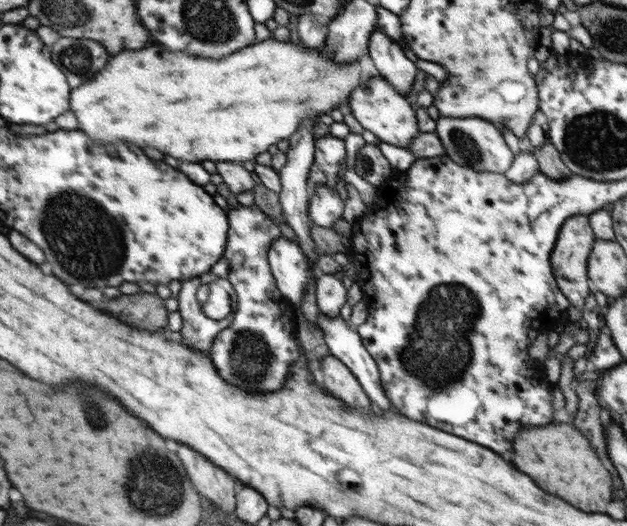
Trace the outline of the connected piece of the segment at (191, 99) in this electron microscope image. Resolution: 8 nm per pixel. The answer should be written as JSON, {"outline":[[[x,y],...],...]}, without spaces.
{"outline":[[[269,35],[267,40],[249,44],[249,48],[241,48],[239,52],[233,52],[225,58],[219,60],[211,60],[211,58],[201,58],[201,56],[191,56],[185,52],[169,52],[167,48],[159,46],[149,46],[149,48],[141,48],[139,52],[119,52],[119,54],[110,55],[105,68],[101,68],[101,72],[87,84],[77,86],[77,90],[73,89],[71,96],[71,110],[77,121],[77,129],[83,132],[89,132],[89,136],[93,136],[93,140],[97,142],[115,142],[115,140],[127,140],[133,142],[137,146],[153,146],[163,154],[169,154],[177,160],[185,160],[185,162],[201,162],[201,160],[211,160],[211,162],[219,163],[221,161],[231,161],[242,163],[245,160],[253,161],[254,157],[260,152],[265,152],[268,146],[279,142],[283,138],[293,135],[303,120],[307,118],[316,118],[337,106],[347,106],[347,98],[352,91],[361,84],[361,64],[359,59],[355,61],[341,61],[341,64],[335,64],[329,56],[325,56],[325,52],[319,52],[315,48],[305,48],[305,46],[297,46],[293,42],[281,42]]]}

